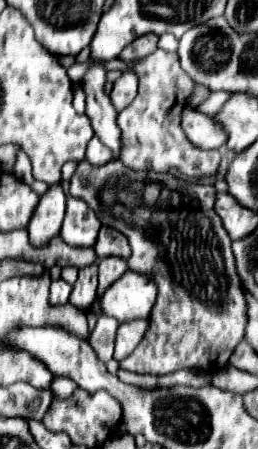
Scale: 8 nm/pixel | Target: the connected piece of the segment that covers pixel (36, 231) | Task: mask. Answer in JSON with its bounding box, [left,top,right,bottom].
[28,185,66,247]

